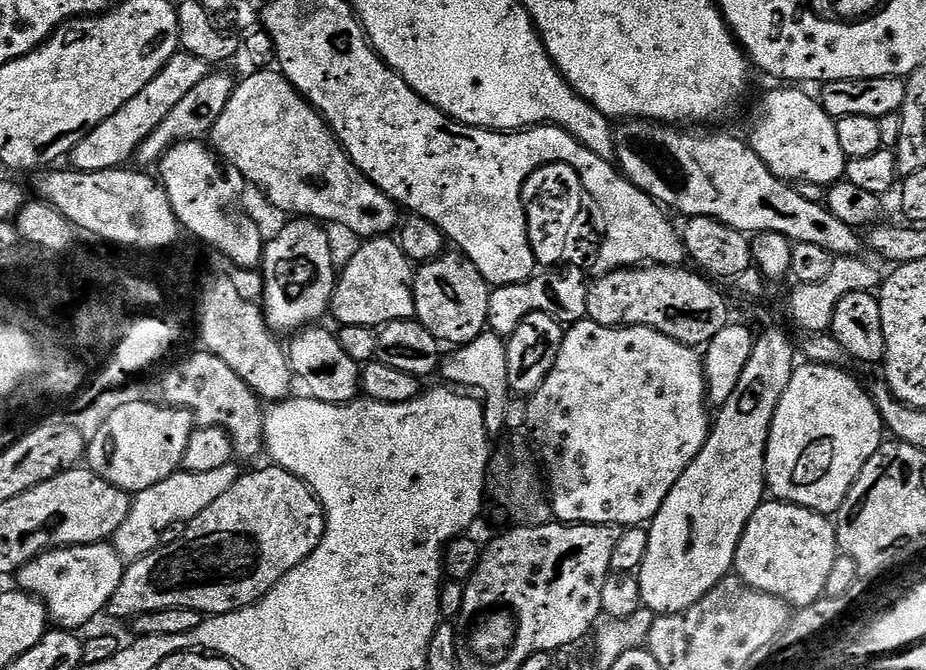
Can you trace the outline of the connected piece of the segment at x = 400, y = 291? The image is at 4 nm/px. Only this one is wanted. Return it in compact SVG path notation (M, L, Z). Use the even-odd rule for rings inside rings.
M368 238L348 260L339 273L332 294L331 315L336 315L337 325L366 326L379 329L390 322L410 320L416 315L414 306L414 264L392 238Z

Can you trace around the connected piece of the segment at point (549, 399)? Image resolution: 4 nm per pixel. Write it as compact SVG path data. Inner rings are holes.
M587 318L579 320L576 324L571 325L564 333L564 341L562 342L562 350L558 350L558 358L554 362L554 366L550 370L550 374L542 382L542 386L537 392L531 393L528 405L528 423L527 431L532 431L530 435L531 443L534 445L535 451L538 453L539 459L542 461L543 471L546 473L546 488L550 493L552 502L552 515L561 524L603 524L605 526L644 526L647 525L655 515L658 514L659 508L666 501L666 496L673 490L674 484L678 482L683 472L696 459L699 451L702 450L703 444L707 442L710 429L710 405L708 402L708 384L704 380L704 361L701 353L695 347L678 342L674 338L670 338L666 334L656 332L652 328L641 328L639 326L621 326L618 328L604 328L598 322Z

